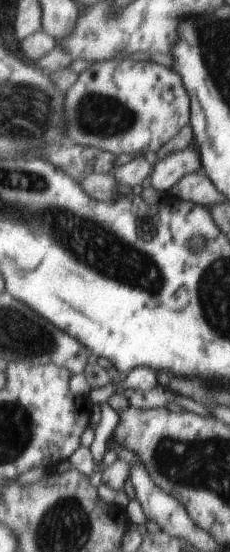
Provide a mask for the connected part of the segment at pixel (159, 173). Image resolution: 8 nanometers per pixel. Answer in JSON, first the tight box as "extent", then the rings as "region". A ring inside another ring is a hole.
{"extent":[152,147,204,197],"region":[[[189,147],[168,154],[156,163],[152,175],[152,185],[163,197],[187,175],[204,170],[202,155],[198,149]]]}

